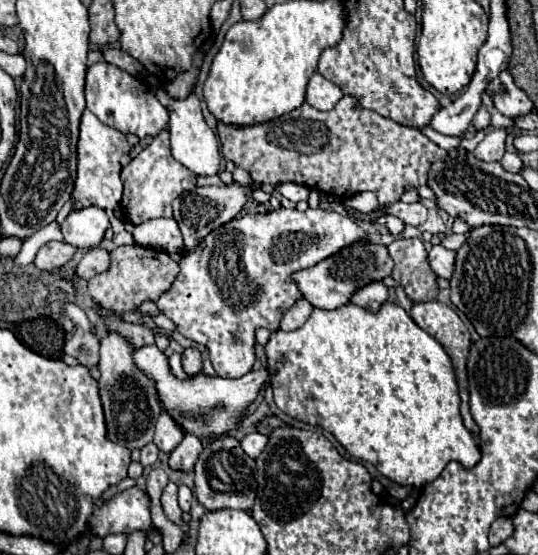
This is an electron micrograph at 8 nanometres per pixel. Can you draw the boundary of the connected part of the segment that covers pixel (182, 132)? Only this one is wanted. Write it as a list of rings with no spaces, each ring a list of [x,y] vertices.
[[[164,89],[156,91],[158,101],[168,109],[170,113],[170,143],[172,143],[172,157],[188,167],[194,175],[198,177],[210,177],[220,171],[220,149],[214,131],[206,125],[202,111],[200,111],[200,101],[194,93],[190,93],[186,99],[172,99]]]

